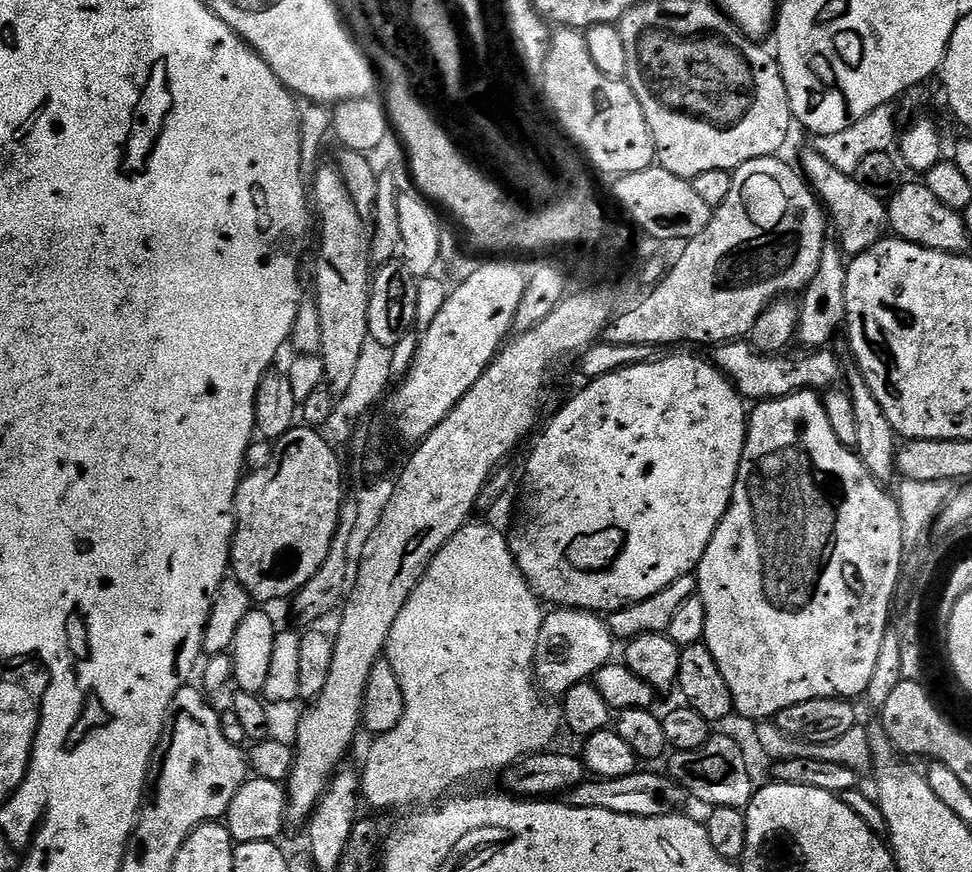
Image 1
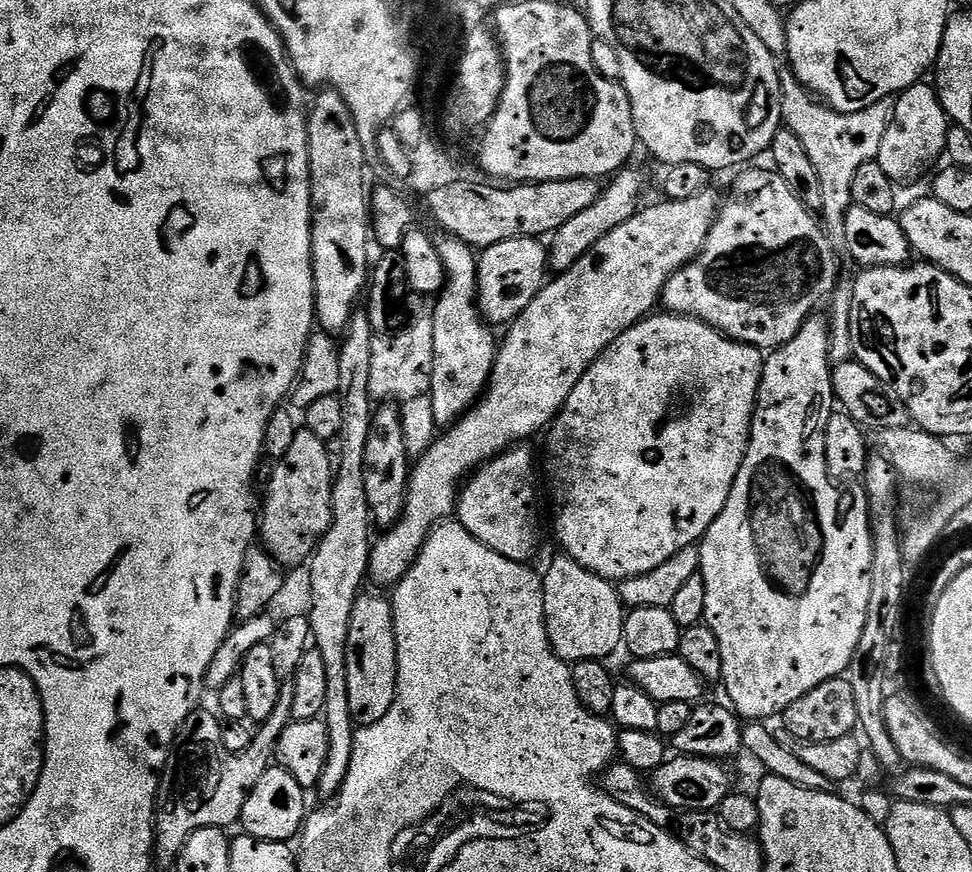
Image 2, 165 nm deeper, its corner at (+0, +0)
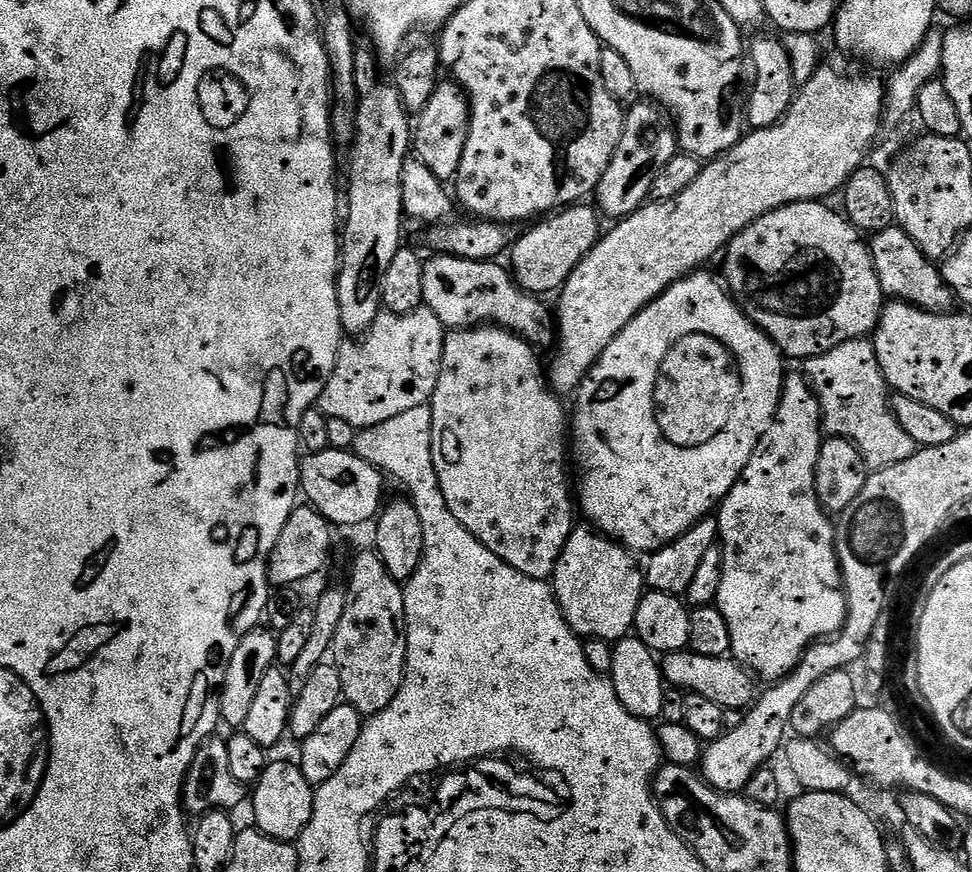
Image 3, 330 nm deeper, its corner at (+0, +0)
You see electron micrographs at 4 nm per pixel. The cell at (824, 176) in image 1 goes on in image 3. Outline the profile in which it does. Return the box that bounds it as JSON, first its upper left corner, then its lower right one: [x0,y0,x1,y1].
[870,226,954,314]

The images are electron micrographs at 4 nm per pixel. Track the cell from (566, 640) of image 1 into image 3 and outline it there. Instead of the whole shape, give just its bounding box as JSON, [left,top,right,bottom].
[550,527,646,642]

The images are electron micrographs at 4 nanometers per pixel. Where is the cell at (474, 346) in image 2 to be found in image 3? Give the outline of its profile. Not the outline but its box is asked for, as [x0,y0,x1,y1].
[430,326,574,580]

